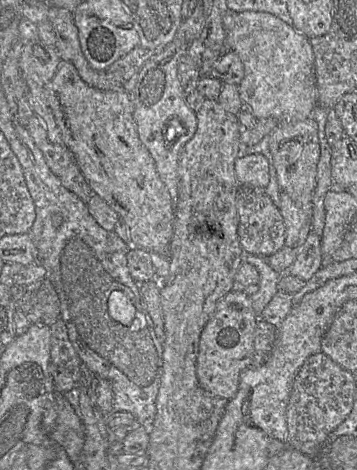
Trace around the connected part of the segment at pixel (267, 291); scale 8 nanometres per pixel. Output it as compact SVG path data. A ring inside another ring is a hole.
M245 253L243 261L253 265L259 272L258 291L250 296L255 314L261 317L261 313L272 297L279 291L278 281L282 274L271 268L266 258L254 254Z

